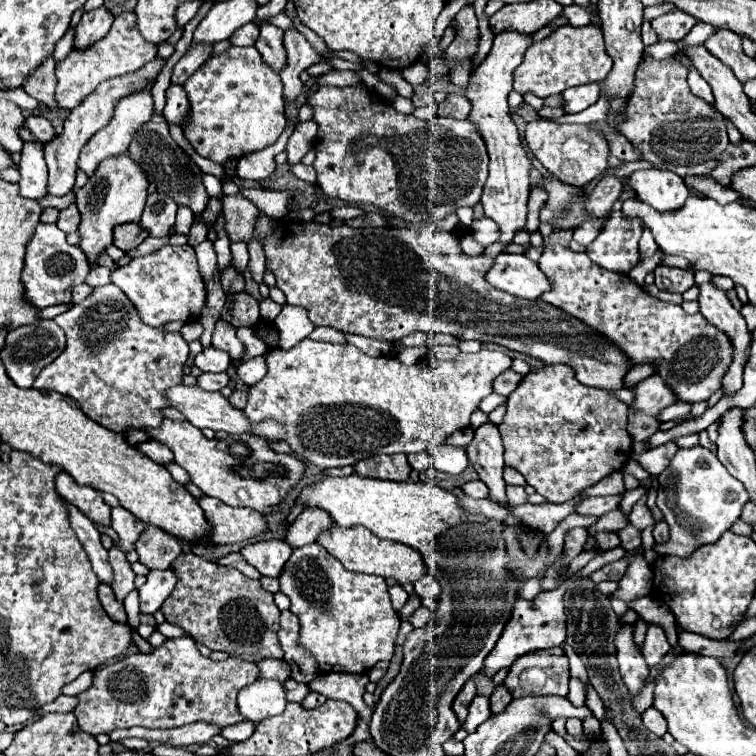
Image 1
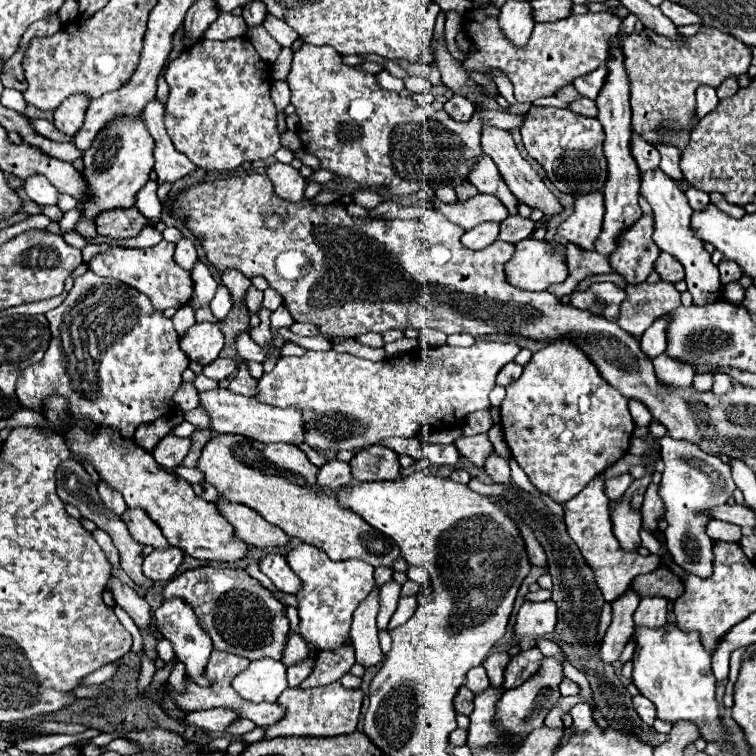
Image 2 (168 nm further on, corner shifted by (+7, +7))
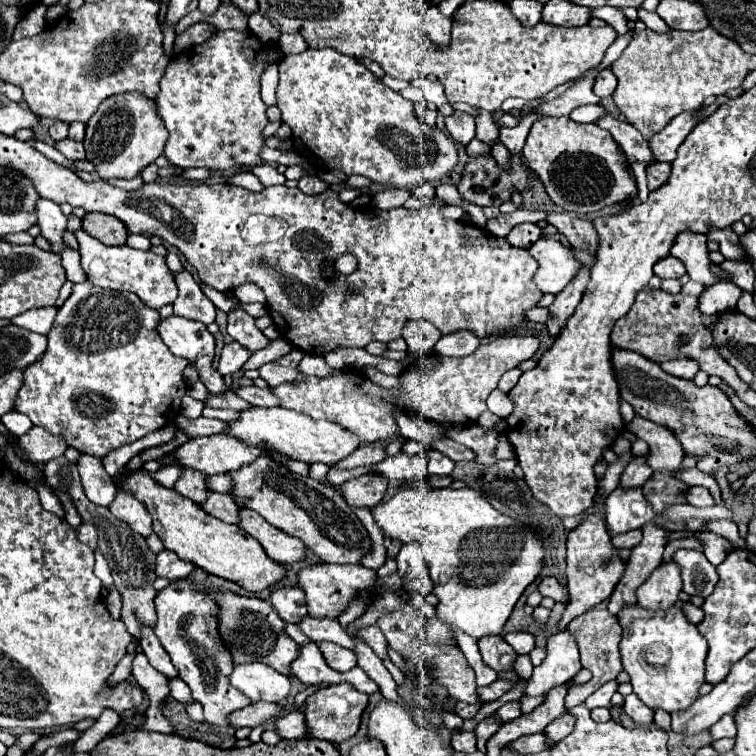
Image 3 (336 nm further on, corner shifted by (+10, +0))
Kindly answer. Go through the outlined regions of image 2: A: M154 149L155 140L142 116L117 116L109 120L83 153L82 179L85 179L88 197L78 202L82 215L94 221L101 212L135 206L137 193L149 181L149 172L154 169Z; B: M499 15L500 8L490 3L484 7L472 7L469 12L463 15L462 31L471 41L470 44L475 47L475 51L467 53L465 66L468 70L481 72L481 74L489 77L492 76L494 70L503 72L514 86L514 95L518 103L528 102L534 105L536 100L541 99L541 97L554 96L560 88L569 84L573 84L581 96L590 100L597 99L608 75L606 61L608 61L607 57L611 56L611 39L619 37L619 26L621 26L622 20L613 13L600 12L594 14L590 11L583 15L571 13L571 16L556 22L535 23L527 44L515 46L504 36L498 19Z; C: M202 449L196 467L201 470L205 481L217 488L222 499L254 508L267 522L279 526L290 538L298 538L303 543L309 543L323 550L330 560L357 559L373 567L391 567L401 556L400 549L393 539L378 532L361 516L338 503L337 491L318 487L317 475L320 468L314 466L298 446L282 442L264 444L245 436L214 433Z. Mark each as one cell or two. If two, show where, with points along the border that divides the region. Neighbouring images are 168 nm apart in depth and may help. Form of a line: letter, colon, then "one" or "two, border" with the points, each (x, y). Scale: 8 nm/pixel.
A: one
B: two, border (605, 64), (602, 63), (595, 69), (578, 76), (573, 83)
C: one

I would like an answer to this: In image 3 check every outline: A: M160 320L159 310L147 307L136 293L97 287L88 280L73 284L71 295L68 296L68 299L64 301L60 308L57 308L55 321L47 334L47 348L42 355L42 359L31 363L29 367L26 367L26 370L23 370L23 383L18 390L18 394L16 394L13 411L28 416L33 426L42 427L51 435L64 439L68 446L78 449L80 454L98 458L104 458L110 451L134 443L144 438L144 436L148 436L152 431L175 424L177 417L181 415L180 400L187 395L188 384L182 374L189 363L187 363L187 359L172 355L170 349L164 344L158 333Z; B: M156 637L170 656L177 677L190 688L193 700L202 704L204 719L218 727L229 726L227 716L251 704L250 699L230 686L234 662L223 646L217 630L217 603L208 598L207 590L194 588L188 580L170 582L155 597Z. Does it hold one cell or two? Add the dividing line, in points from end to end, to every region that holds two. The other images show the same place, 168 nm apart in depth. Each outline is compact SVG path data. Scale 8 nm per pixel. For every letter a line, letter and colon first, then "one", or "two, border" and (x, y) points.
A: one
B: one

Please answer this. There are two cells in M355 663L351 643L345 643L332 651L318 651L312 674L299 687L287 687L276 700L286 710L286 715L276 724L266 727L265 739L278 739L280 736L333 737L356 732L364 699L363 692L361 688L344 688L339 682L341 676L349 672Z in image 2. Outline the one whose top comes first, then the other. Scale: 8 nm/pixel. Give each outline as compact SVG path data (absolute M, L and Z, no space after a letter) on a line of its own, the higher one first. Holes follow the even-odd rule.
M345 643L342 647L334 648L332 651L318 651L312 674L299 684L299 688L326 686L339 681L341 676L349 672L355 663L356 657L351 643Z
M339 681L326 686L314 688L287 687L278 700L286 715L276 724L266 727L265 739L288 737L333 737L356 732L359 723L361 704L363 704L361 688L347 689Z

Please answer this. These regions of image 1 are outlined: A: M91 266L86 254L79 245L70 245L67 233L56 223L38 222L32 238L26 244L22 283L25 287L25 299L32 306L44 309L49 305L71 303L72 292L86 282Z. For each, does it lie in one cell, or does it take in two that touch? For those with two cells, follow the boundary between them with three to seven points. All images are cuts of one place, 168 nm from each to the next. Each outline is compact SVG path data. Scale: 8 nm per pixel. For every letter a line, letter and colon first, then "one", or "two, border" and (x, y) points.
A: one

